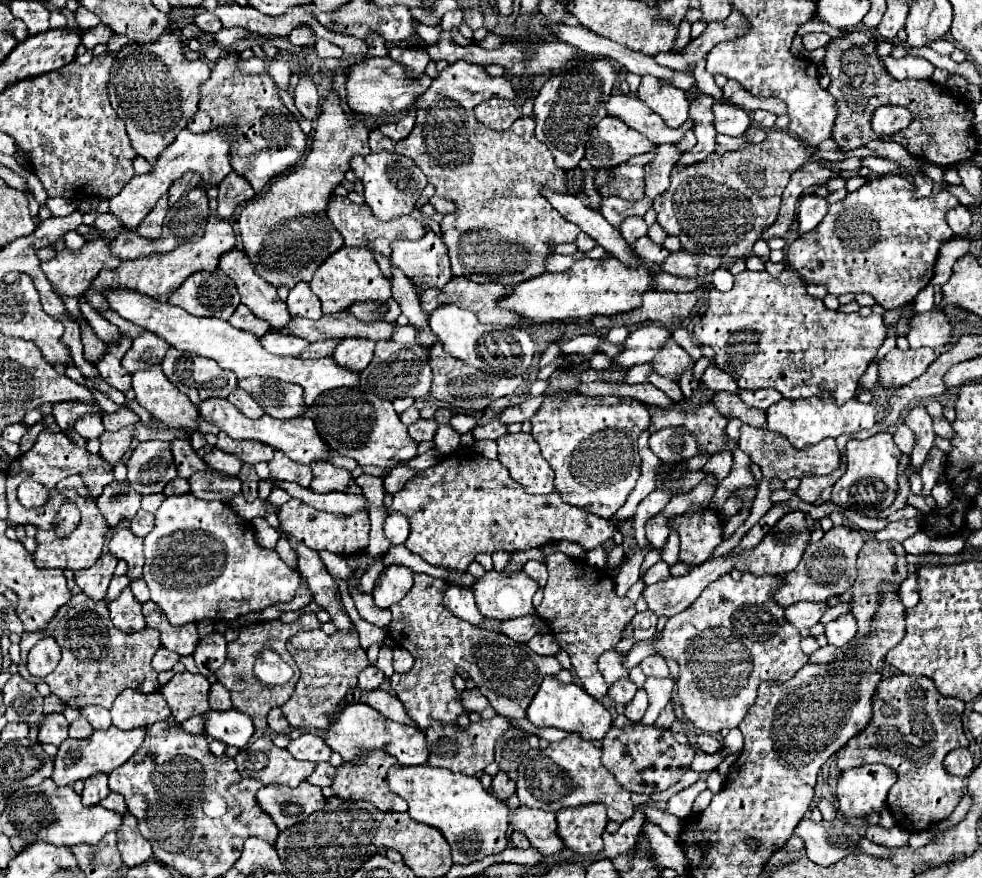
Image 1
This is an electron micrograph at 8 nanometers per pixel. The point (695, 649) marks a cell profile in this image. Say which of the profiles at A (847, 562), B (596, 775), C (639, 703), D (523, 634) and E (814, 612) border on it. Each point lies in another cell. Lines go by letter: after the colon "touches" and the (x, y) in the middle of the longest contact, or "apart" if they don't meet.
A: touches (775, 592)
B: apart
C: apart
D: apart
E: touches (789, 622)

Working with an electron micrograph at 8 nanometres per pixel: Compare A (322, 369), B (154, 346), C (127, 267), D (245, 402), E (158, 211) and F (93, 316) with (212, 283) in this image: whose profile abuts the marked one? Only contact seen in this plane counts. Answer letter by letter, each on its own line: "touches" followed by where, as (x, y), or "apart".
A: touches (195, 315)
B: apart
C: touches (188, 277)
D: apart
E: apart
F: apart

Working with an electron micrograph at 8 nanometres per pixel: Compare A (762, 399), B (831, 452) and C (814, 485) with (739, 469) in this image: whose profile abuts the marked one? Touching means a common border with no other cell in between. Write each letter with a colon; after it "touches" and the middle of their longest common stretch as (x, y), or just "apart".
A: apart
B: touches (745, 453)
C: apart

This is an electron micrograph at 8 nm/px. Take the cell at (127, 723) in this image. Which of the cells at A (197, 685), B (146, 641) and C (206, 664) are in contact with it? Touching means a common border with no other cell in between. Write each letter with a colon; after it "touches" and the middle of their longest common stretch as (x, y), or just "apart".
A: touches (166, 701)
B: touches (132, 689)
C: apart

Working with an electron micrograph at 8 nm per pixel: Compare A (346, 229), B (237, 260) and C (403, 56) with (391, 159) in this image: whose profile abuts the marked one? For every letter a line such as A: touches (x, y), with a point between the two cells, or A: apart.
A: touches (382, 219)
B: apart
C: apart

